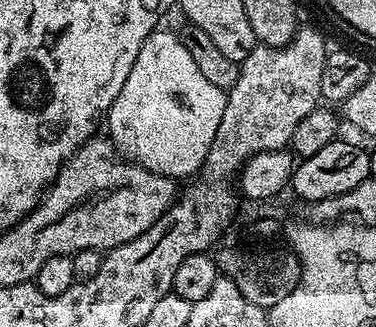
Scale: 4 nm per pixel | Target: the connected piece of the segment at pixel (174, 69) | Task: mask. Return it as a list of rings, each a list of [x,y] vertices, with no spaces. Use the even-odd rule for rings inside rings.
[[[166,28],[154,30],[139,48],[135,64],[123,84],[123,92],[115,96],[107,115],[108,137],[128,161],[181,180],[184,174],[200,171],[209,155],[215,128],[223,116],[226,91],[215,88],[207,76],[199,72],[199,64],[191,60],[191,52],[183,48],[180,37]]]

